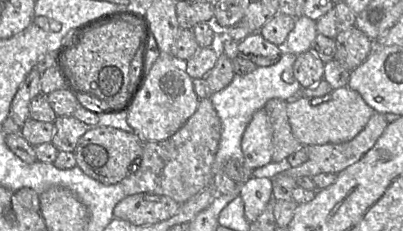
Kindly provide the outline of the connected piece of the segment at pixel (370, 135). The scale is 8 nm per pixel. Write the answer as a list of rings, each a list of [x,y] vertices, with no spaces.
[[[374,113],[363,130],[348,142],[304,146],[307,161],[298,167],[290,167],[284,173],[294,179],[321,173],[338,174],[358,162],[375,145],[387,126],[385,116]]]

